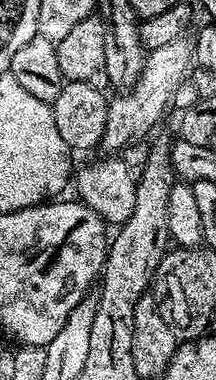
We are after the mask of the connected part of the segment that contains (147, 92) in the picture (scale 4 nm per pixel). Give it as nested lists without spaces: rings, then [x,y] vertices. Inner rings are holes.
[[[187,37],[170,40],[170,44],[162,48],[147,51],[144,67],[138,80],[120,98],[113,97],[108,104],[106,116],[106,132],[102,136],[100,146],[108,152],[123,151],[125,146],[147,139],[153,133],[152,129],[160,122],[160,117],[172,105],[174,91],[189,77],[194,66],[192,56],[193,43]],[[148,134],[148,135],[147,135]]]

